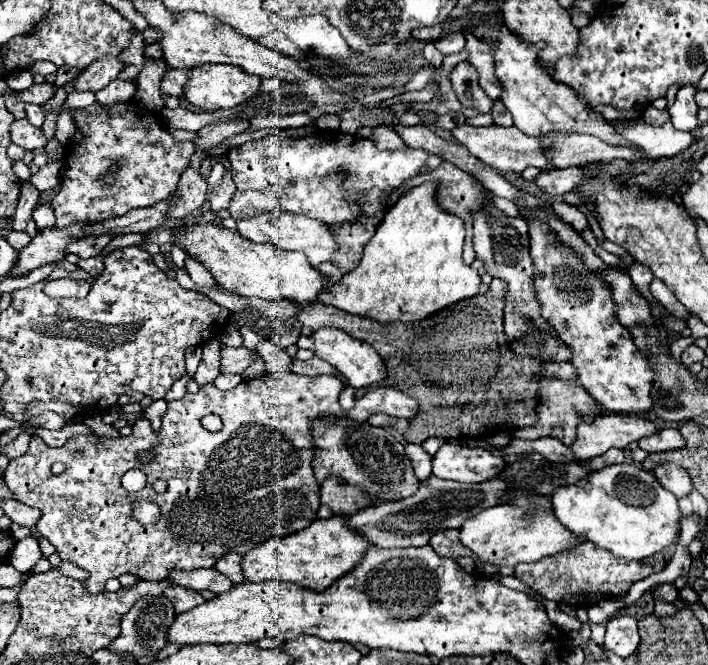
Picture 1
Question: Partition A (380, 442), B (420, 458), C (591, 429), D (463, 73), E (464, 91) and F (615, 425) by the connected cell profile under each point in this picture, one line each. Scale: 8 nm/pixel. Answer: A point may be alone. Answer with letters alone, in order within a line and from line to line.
A
B
C F
D E

